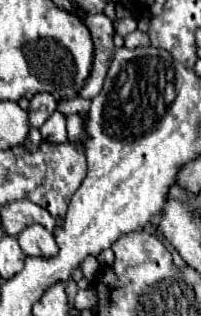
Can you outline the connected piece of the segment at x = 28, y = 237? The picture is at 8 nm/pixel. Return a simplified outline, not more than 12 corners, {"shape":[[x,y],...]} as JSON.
{"shape":[[42,225],[20,231],[18,243],[30,257],[52,257],[58,245]]}

